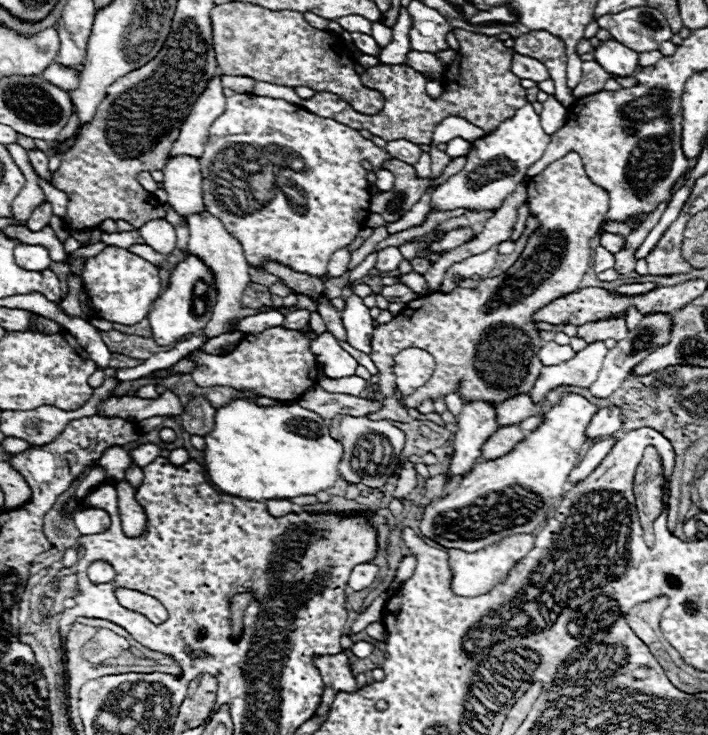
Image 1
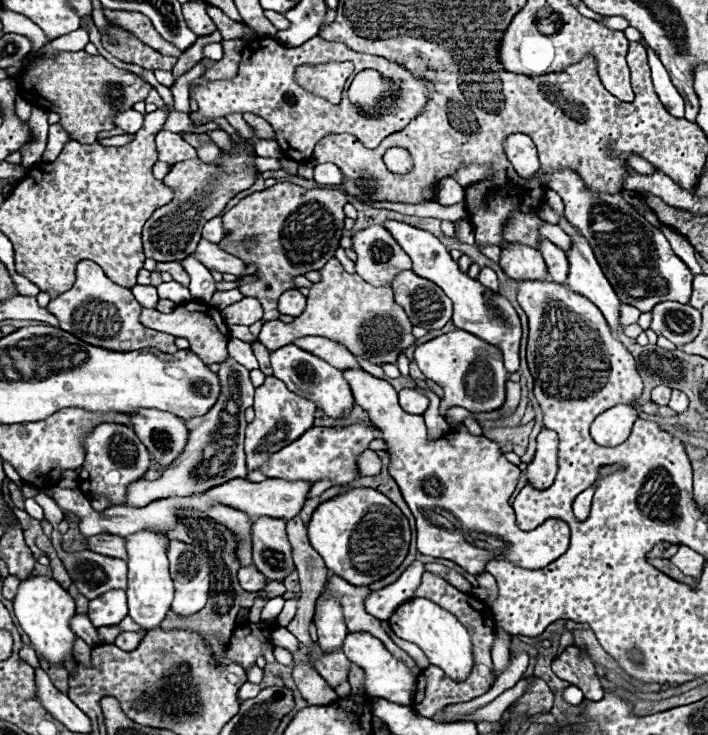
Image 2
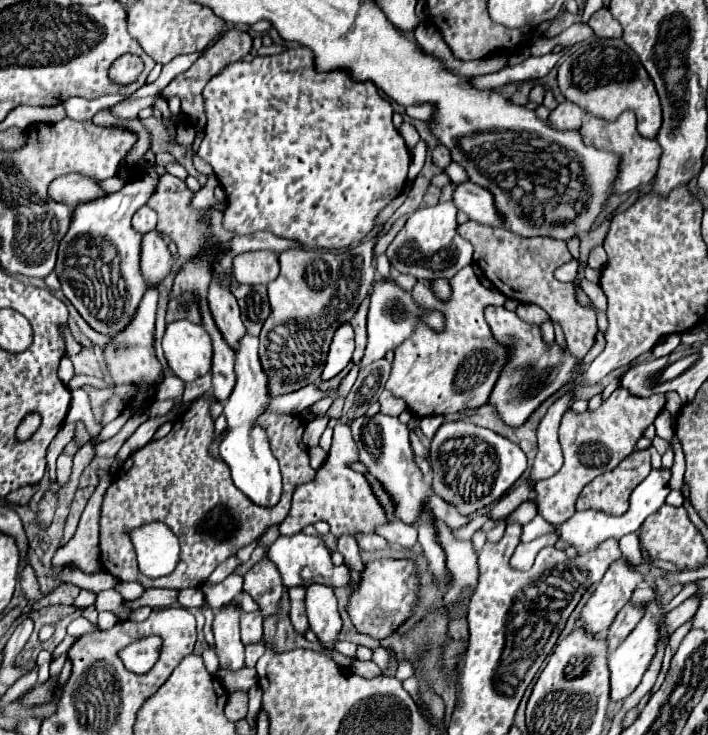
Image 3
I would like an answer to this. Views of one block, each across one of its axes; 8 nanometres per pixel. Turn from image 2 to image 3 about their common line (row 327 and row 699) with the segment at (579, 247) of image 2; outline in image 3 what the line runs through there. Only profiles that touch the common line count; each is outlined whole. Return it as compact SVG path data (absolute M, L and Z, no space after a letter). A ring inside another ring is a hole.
M646 614L630 636L608 656L610 702L630 696L646 672L658 640L658 620Z

